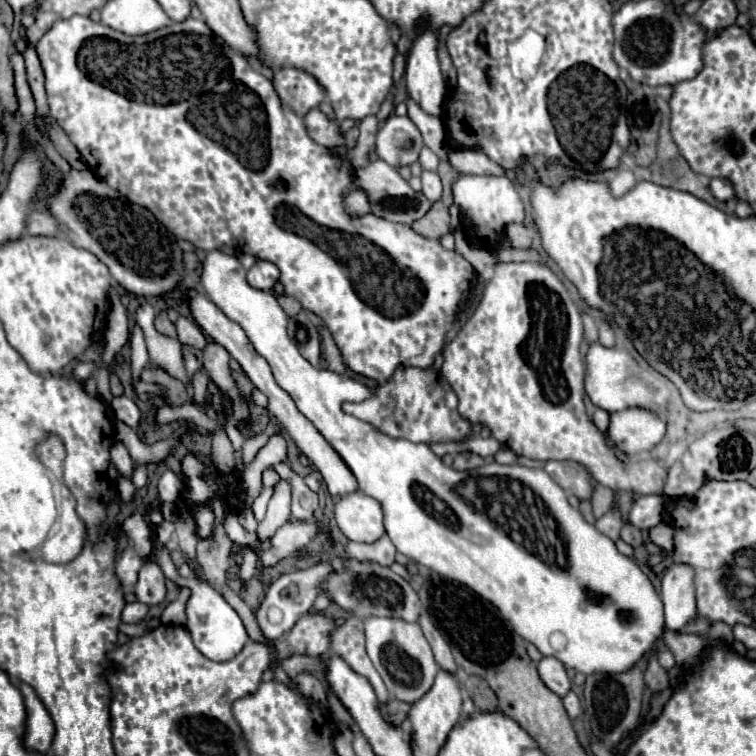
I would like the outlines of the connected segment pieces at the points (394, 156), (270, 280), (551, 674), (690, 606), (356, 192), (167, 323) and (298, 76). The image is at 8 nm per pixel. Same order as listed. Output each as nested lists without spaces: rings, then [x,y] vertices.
[[[390,115],[376,135],[376,155],[388,165],[412,165],[418,161],[422,149],[422,137],[416,125],[408,117]]]
[[[256,261],[254,267],[248,271],[246,279],[248,283],[254,287],[254,289],[264,289],[264,291],[270,291],[274,287],[274,283],[278,281],[278,267],[270,261]]]
[[[542,657],[540,665],[538,665],[538,673],[540,673],[540,679],[544,681],[544,685],[550,691],[554,691],[558,697],[564,697],[572,687],[572,683],[566,675],[566,667],[554,657]]]
[[[672,563],[662,579],[660,599],[664,603],[666,627],[682,631],[684,625],[696,615],[694,573],[690,565]]]
[[[350,189],[350,193],[346,195],[344,199],[344,207],[348,213],[352,215],[364,215],[370,211],[370,205],[368,205],[368,193],[364,193],[362,189]]]
[[[162,311],[162,313],[156,315],[156,319],[154,319],[154,327],[156,327],[156,331],[162,333],[162,335],[176,337],[176,327],[174,327],[174,323],[168,319],[166,311]]]
[[[282,67],[272,75],[272,81],[280,99],[298,115],[306,115],[324,99],[324,87],[302,69]]]

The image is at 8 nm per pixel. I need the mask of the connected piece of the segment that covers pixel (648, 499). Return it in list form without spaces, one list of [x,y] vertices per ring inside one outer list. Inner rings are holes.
[[[658,495],[638,497],[630,509],[630,523],[636,529],[652,529],[666,517],[666,501]]]

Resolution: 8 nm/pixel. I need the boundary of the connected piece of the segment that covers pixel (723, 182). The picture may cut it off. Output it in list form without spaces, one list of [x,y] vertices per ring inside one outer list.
[[[712,179],[710,181],[710,191],[718,201],[730,201],[736,195],[734,187],[728,179]]]

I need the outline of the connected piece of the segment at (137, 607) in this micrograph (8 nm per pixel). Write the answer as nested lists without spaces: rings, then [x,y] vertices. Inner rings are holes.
[[[134,601],[134,603],[128,603],[122,611],[122,621],[124,623],[138,623],[140,619],[144,619],[148,613],[148,605],[140,603],[140,601]]]

